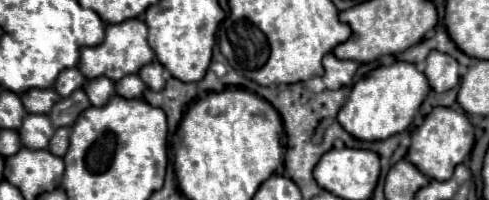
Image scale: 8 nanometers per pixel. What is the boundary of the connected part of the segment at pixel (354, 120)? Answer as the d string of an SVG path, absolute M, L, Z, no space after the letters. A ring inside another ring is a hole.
M395 61L393 65L381 65L353 85L351 95L339 109L337 121L355 139L363 141L387 139L395 133L405 131L411 125L427 93L429 93L427 77L413 63Z

